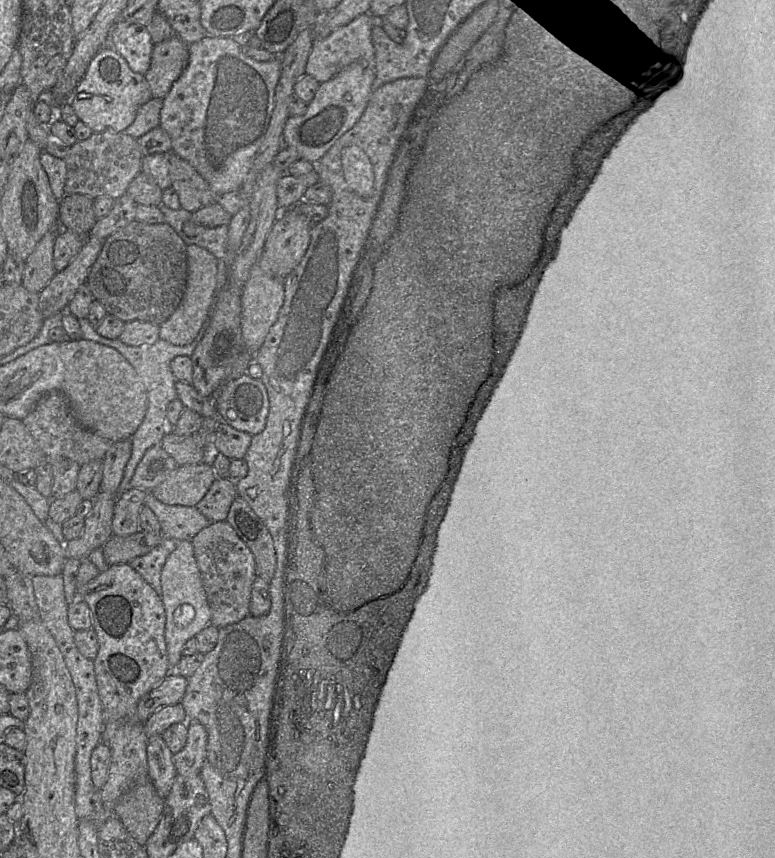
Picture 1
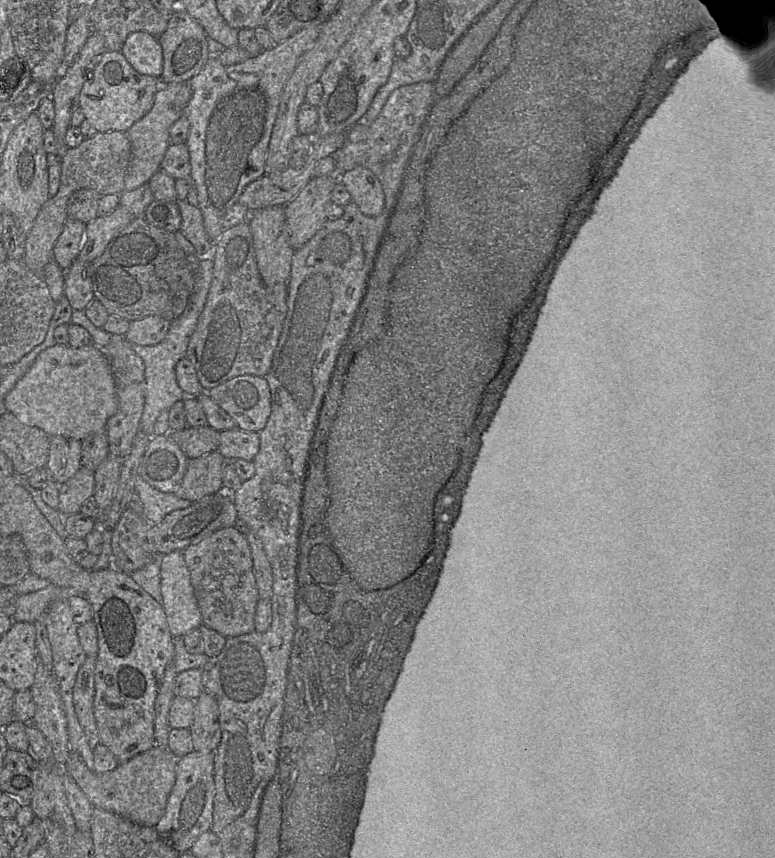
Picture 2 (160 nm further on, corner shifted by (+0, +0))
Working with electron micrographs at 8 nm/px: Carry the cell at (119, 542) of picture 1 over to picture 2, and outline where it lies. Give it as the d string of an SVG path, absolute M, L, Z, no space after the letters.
M220 491L207 495L194 501L185 509L173 511L160 523L152 524L147 533L150 550L160 555L176 550L184 551L187 547L200 543L218 530L238 526L238 514L231 494Z

